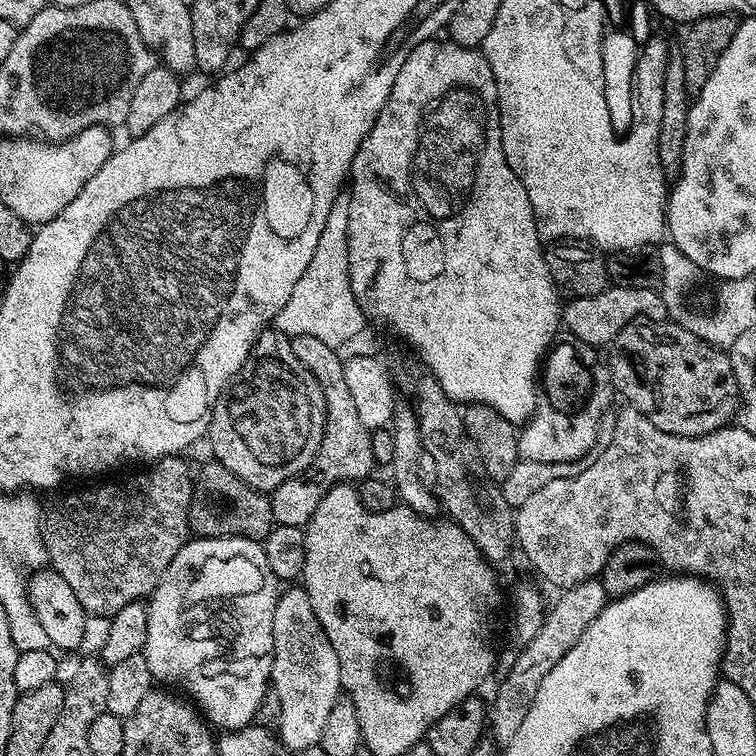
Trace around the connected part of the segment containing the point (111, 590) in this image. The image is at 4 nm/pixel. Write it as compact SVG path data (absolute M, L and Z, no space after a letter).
M183 455L163 456L160 460L155 461L145 472L140 472L137 476L132 476L129 480L124 480L121 484L100 484L97 488L84 488L81 492L68 492L52 508L52 513L47 513L46 527L43 529L44 545L48 551L48 564L51 571L57 572L62 578L66 578L70 590L74 590L78 602L82 602L85 613L89 617L104 616L110 618L122 610L122 606L130 606L130 602L135 600L144 600L151 597L152 591L158 586L162 574L174 562L174 554L182 550L182 546L187 544L190 539L190 529L188 526L188 515L190 514L190 502L192 501L192 481L194 479L193 469L188 469L188 464L184 461Z

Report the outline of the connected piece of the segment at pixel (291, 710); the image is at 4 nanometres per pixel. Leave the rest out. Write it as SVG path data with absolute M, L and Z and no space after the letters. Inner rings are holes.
M288 586L276 597L274 610L274 650L272 651L271 691L278 694L280 718L278 735L293 754L299 754L310 746L320 743L326 717L330 714L334 702L342 695L340 687L340 667L338 654L334 654L334 646L330 646L330 638L326 638L326 630L318 622L314 614L314 606L310 606L310 594L306 594L303 586Z

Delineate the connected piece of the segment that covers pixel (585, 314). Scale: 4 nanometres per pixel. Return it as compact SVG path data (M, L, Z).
M609 286L593 296L571 297L562 308L562 324L567 335L582 338L582 342L587 344L608 346L619 334L619 331L632 320L643 318L645 320L667 321L669 319L668 308L659 291L652 286L640 287L644 288Z

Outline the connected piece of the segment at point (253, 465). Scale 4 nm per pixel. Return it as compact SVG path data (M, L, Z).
M265 330L254 342L246 362L238 374L228 381L227 388L220 393L212 408L212 420L208 423L207 439L212 439L212 452L215 463L226 466L242 482L251 488L271 494L299 472L305 472L318 454L318 446L324 433L324 399L314 374L294 358L292 341L286 335L275 330Z

